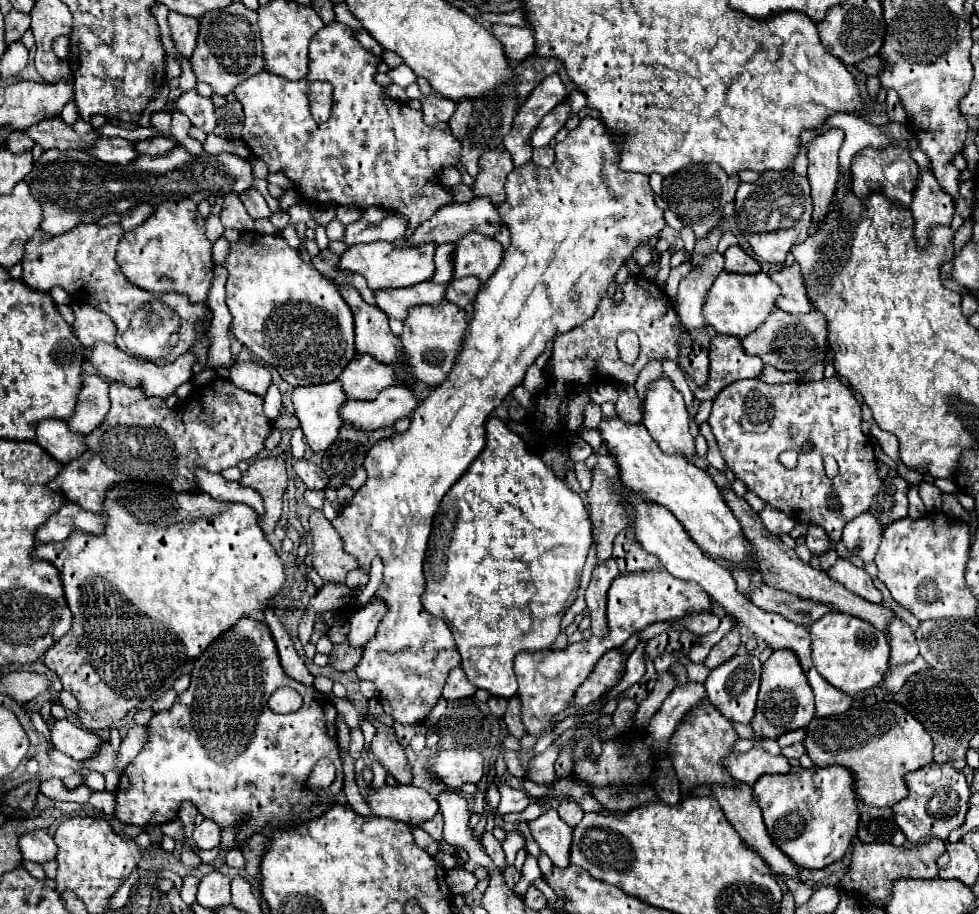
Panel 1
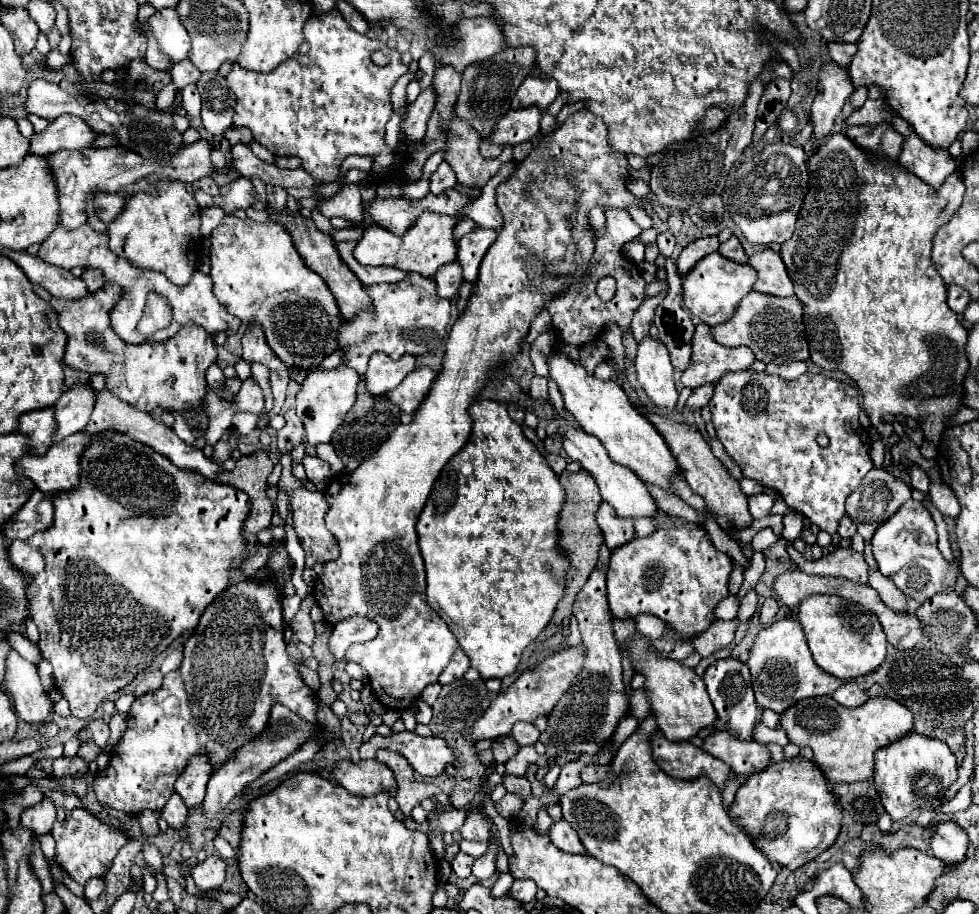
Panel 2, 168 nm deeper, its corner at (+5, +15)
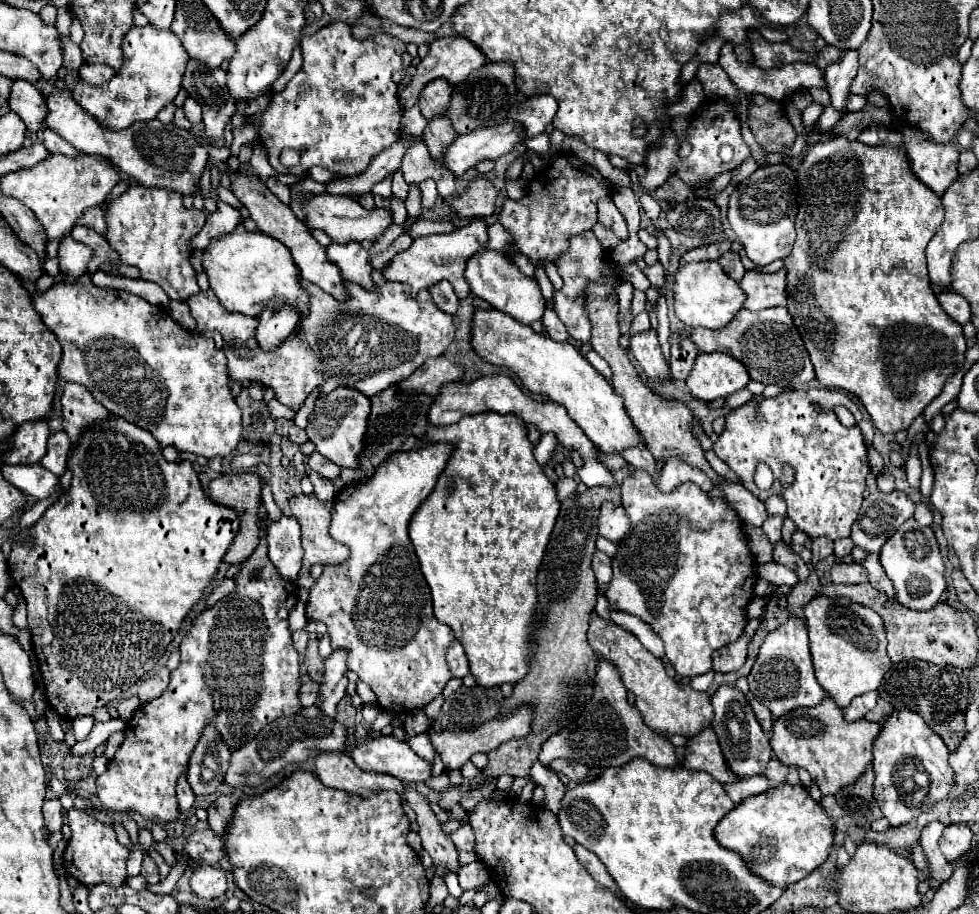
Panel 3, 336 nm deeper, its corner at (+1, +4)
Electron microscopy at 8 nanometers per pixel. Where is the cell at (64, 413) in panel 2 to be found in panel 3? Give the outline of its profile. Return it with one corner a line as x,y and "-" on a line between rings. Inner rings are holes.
64,431
54,433
48,439
48,453
42,457
42,465
52,471
54,475
62,477
66,471
66,461
68,461
68,451
70,451
70,439

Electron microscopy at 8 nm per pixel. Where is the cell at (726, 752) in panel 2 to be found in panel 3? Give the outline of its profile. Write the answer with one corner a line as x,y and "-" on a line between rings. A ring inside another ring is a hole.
710,727
702,729
702,733
694,735
686,743
686,753
682,767
706,771
720,783
734,783
738,781
726,767
726,759
722,755
722,749
718,745
718,739

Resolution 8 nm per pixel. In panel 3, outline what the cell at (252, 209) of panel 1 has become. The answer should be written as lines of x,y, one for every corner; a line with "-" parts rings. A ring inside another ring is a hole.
220,201
218,203
218,211
208,217
206,225
202,227
202,231
194,237
192,247
194,249
204,249
214,237
220,237
224,233
234,231
234,227
238,223
240,223
240,213
234,207
230,207
230,205
226,205
226,203

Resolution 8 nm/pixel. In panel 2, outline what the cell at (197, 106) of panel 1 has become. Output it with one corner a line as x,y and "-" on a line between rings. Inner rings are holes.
188,84
182,88
182,102
184,102
184,108
190,116
200,116
200,108
202,108
202,98
198,94
198,88
196,84

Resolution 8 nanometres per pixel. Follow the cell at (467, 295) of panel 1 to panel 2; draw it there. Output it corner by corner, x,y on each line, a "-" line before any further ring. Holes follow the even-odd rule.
458,262
444,264
442,268
438,268
434,280
436,280
436,286
438,286
440,298
454,298
460,284
462,284
462,266

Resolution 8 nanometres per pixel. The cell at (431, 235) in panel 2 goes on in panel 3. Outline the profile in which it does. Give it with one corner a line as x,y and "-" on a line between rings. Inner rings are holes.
474,219
468,225
456,229
454,233
446,233
446,235
428,235
428,237
418,237
410,249
402,251
400,255
396,255
392,259
392,263
388,267
384,267
384,277
388,281
400,281
400,283
408,283
414,291
420,289
430,289
432,285
436,285
438,281
446,279
452,283
458,299
466,299
470,295
470,285
464,279
464,269
466,269
466,261
470,257
474,257
474,253
484,251
488,243
488,225
482,219

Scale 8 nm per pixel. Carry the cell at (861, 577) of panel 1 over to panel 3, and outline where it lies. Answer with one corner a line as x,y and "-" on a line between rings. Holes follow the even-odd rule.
836,563
832,567
832,573
830,573
830,579
832,583
866,583
868,581
868,575
866,575
866,569
860,565
860,563

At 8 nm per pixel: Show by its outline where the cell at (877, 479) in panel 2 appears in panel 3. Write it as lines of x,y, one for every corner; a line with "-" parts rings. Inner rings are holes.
874,479
868,481
868,489
870,489
870,495
868,495
868,497
864,499
864,503
862,503
862,509
860,509
860,513
858,513
858,521
856,521
854,527
852,527
850,539
852,539
858,547
862,547
862,549
866,549
866,551
870,551
870,553
880,553
880,549
882,549
882,545
886,543
886,539
892,537
892,535
896,533
896,529
898,529
906,519
910,519
910,517
914,515
914,501
912,501
906,493
902,493
902,491
892,491
892,493
882,493
882,491
878,491
876,485
874,485

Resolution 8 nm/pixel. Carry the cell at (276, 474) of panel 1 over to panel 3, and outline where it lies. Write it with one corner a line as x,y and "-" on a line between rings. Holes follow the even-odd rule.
234,473
234,475
220,475
216,479
210,481
208,485
208,497
218,503
218,505
224,505
224,507
230,507
238,513
240,517
240,531
238,535
234,537
230,549
226,551
224,555
224,561
228,565
238,565
242,561
246,561
252,551
256,549
258,545
258,531
260,531
260,523
258,523
258,509
260,509
260,495
262,495
262,487
264,483
260,481
258,475
250,475
250,473

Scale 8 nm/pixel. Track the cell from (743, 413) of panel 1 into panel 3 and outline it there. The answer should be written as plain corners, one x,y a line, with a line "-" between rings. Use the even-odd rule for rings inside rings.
796,389
770,399
754,395
746,405
734,409
726,417
726,429
714,443
716,455
758,499
766,501
770,495
782,495
788,505
786,517
790,517
796,523
796,529
810,539
828,537
836,541
850,537
850,527
864,501
866,475
870,473
860,427
858,423
854,427
844,427
830,411
838,405
850,409
856,421
862,421
854,397
836,389
-
814,403
824,411
818,413
-
758,463
766,463
774,473
774,485
768,491
760,491
754,483
754,469
-
784,465
796,469
796,479
786,489
780,485

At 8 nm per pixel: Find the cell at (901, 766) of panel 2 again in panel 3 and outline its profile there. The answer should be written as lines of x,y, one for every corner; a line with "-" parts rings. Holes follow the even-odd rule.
894,709
882,721
882,731
874,739
874,799
880,805
880,811
890,821
892,827
898,827
920,813
928,811
936,801
944,799
954,787
954,771
948,763
948,747
938,739
918,711

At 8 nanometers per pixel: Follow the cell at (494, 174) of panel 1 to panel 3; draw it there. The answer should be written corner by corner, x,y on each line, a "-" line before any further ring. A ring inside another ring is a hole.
434,117
426,129
424,129
424,135
422,135
422,141
426,143
430,155
438,161
444,157
446,153
446,147
450,145
450,141
454,141
458,135
456,131
452,129
450,125
450,119
446,117

